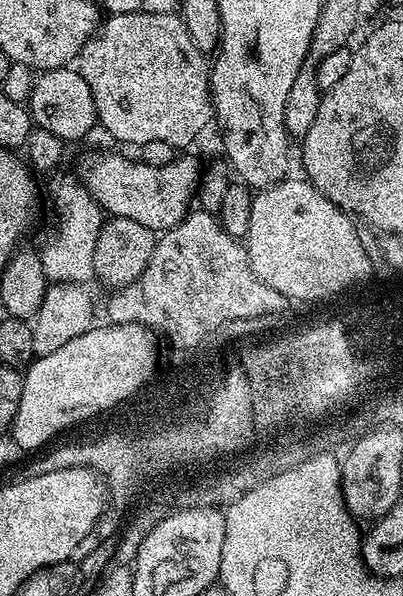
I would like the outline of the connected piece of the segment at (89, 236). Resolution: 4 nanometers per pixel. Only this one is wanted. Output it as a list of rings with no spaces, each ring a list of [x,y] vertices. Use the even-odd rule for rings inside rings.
[[[75,177],[60,182],[52,190],[52,202],[56,205],[56,230],[44,238],[44,247],[38,253],[42,260],[44,275],[49,283],[71,282],[87,287],[88,282],[95,283],[94,246],[97,243],[99,230],[106,215],[100,205],[90,196],[90,192]]]

